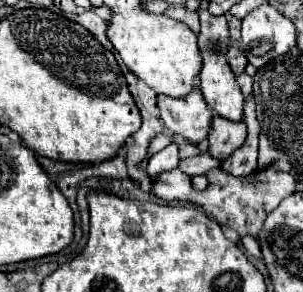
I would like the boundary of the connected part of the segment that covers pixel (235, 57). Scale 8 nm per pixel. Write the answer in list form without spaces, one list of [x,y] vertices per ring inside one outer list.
[[[229,46],[229,50],[227,50],[227,62],[229,62],[233,74],[241,74],[241,72],[245,72],[247,58],[245,58],[245,54],[243,54],[239,48]]]

